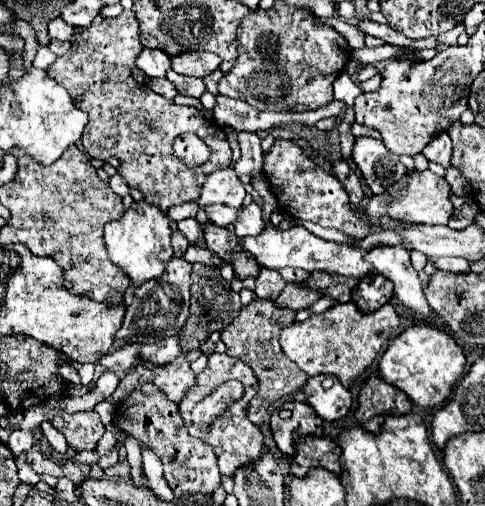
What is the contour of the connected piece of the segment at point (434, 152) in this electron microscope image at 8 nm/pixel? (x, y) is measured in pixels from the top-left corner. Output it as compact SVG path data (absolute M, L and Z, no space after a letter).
M440 131L440 135L436 135L436 139L432 139L432 143L428 143L428 147L424 147L422 151L430 161L440 163L442 167L450 165L450 155L452 155L452 143L446 131Z

